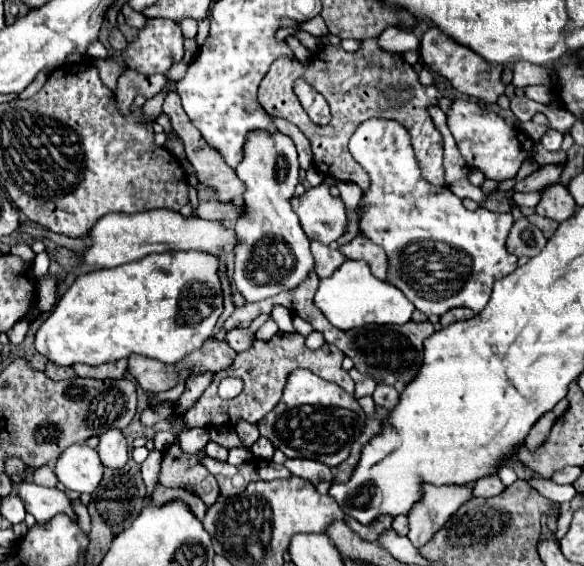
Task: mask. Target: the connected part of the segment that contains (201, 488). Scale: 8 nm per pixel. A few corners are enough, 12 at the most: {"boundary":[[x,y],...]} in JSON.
{"boundary":[[164,451],[160,483],[190,489],[210,507],[220,491],[198,455]]}

